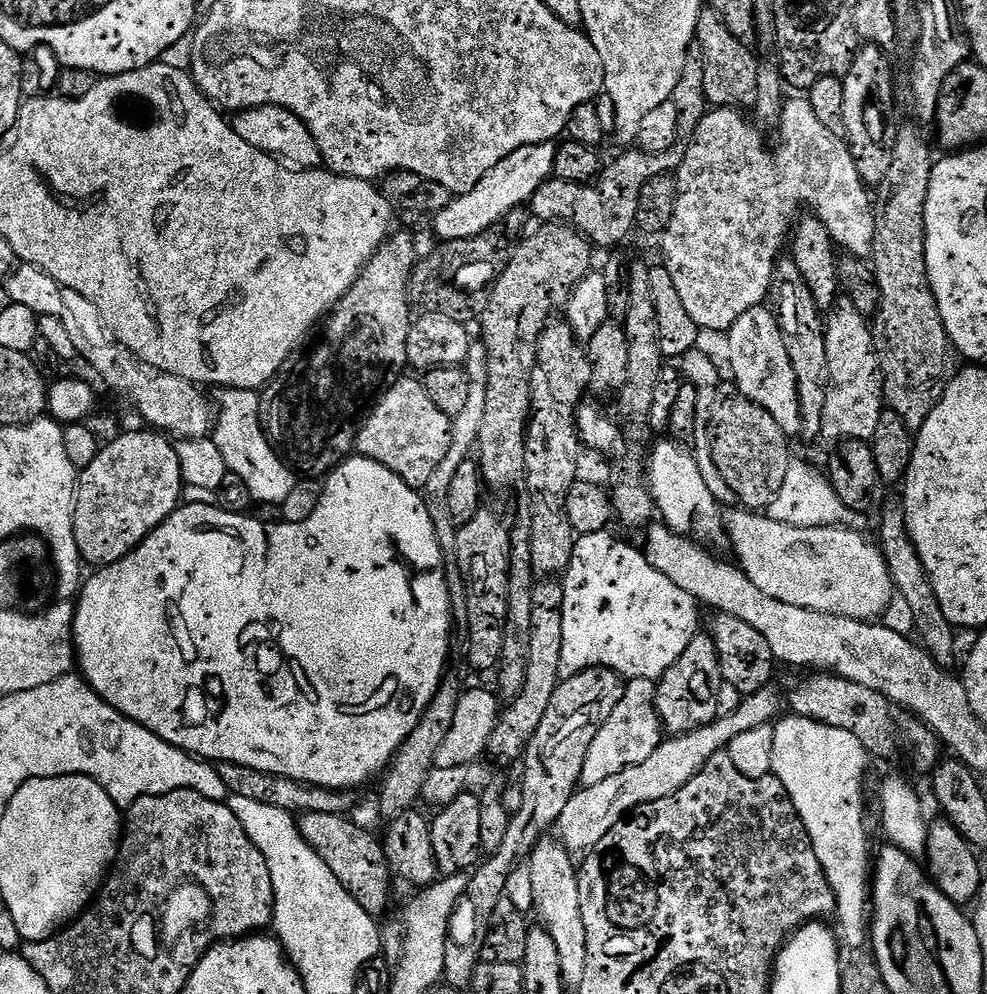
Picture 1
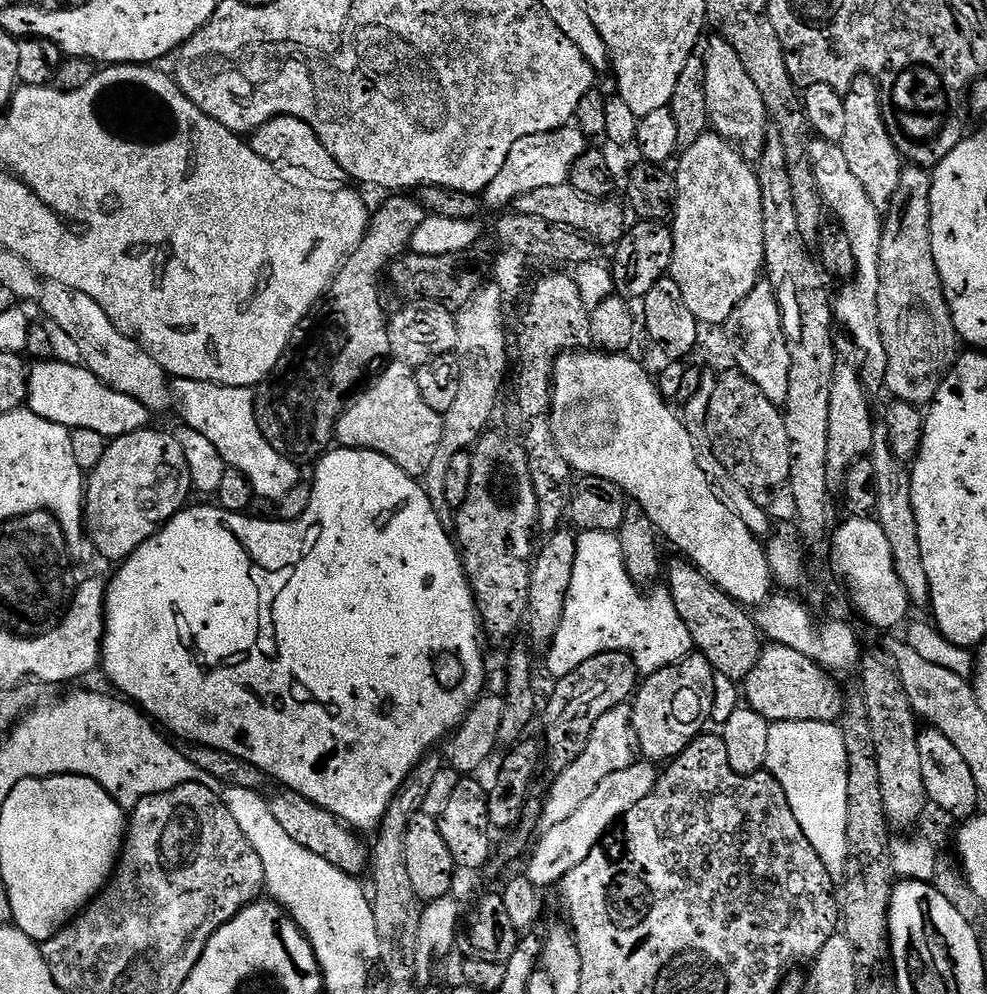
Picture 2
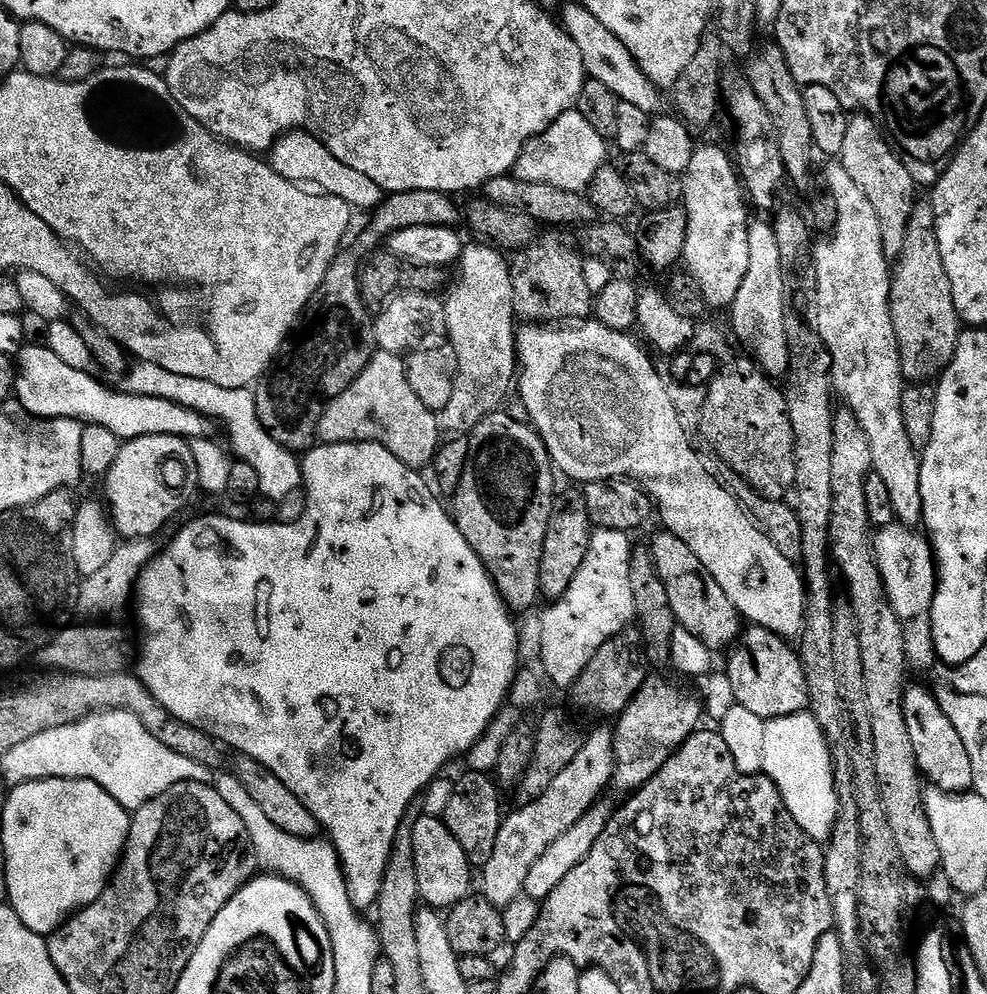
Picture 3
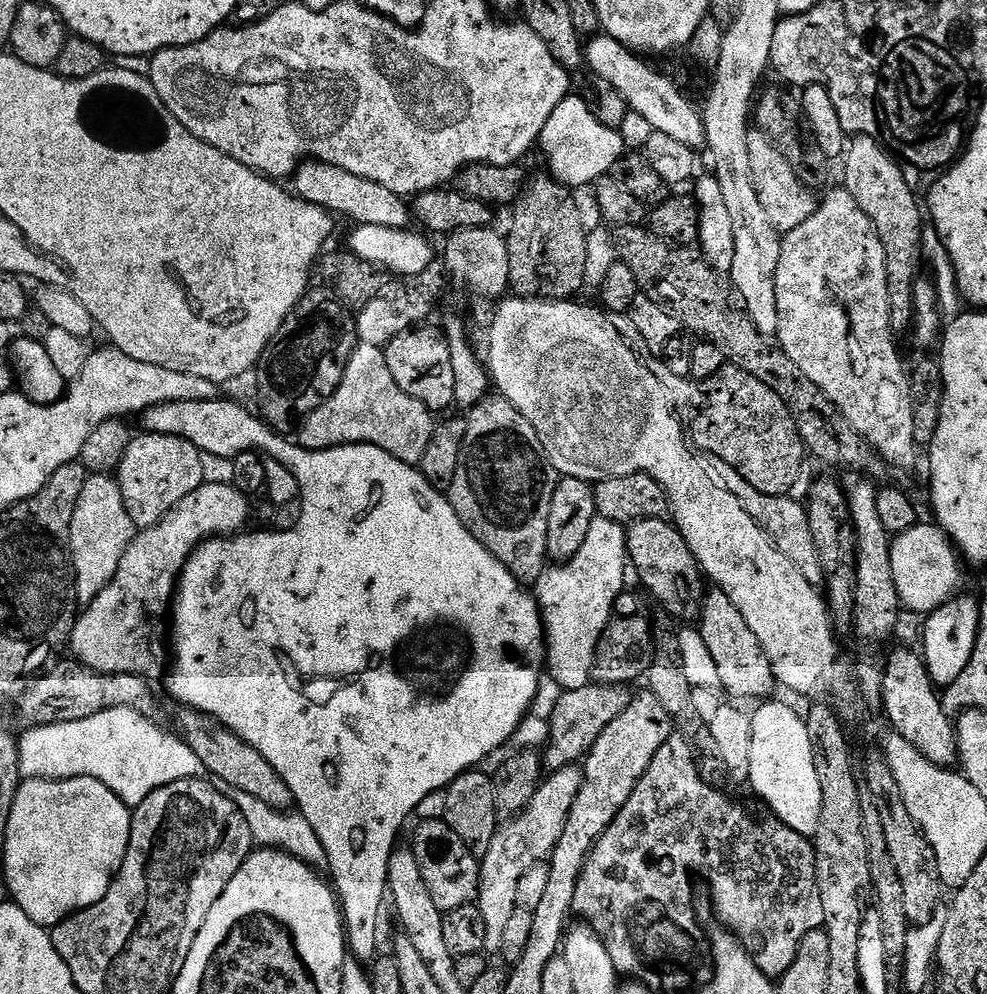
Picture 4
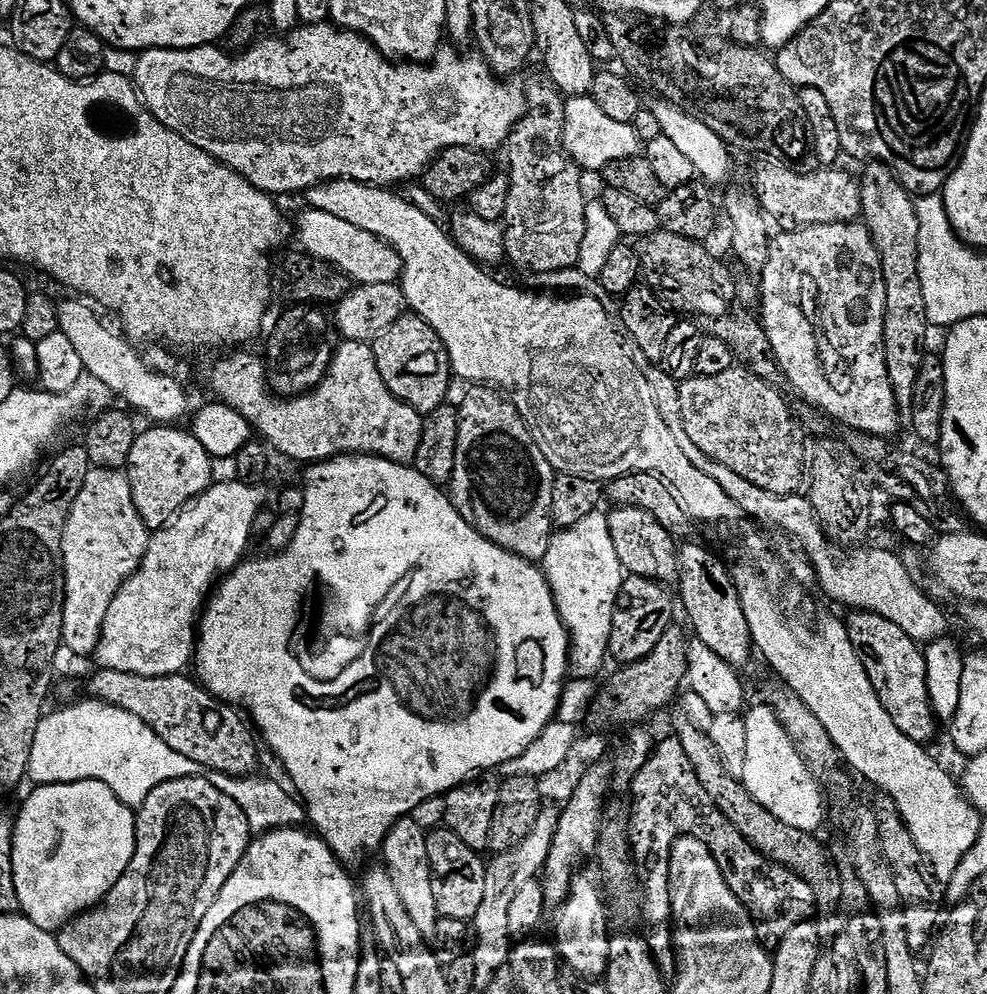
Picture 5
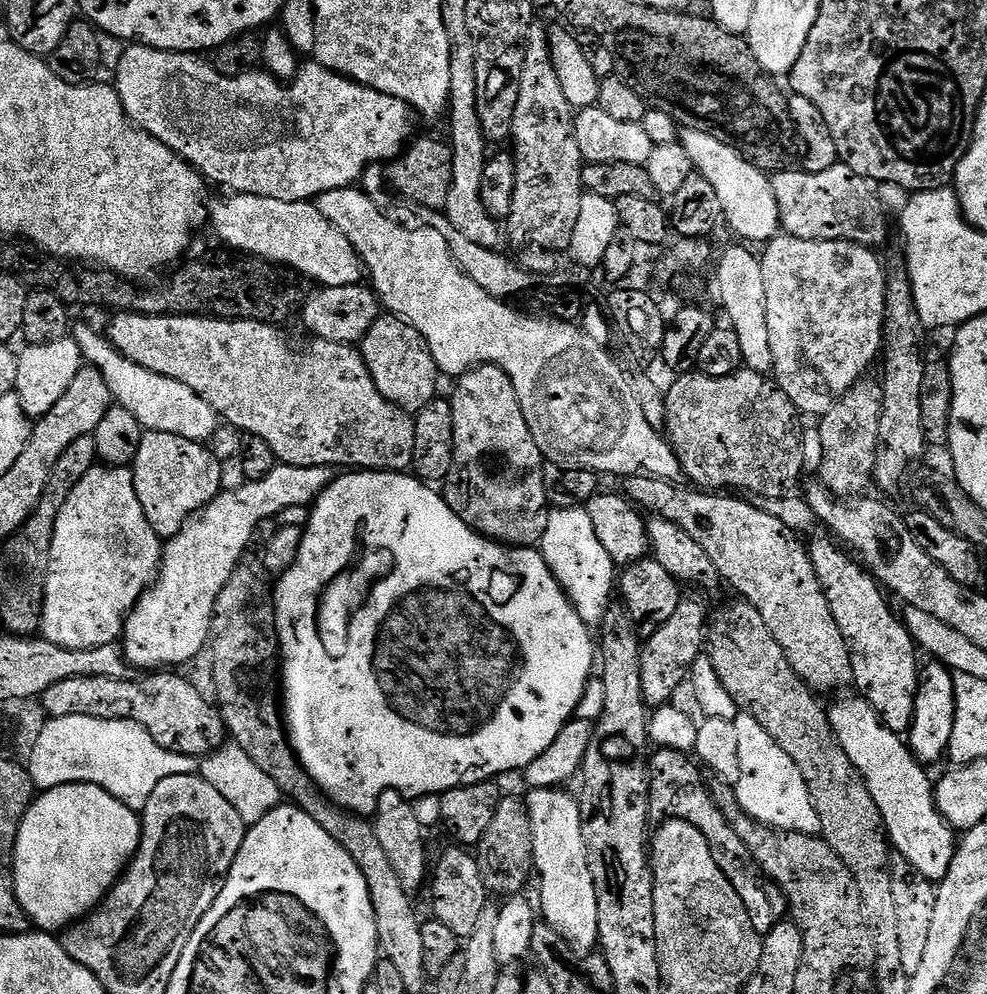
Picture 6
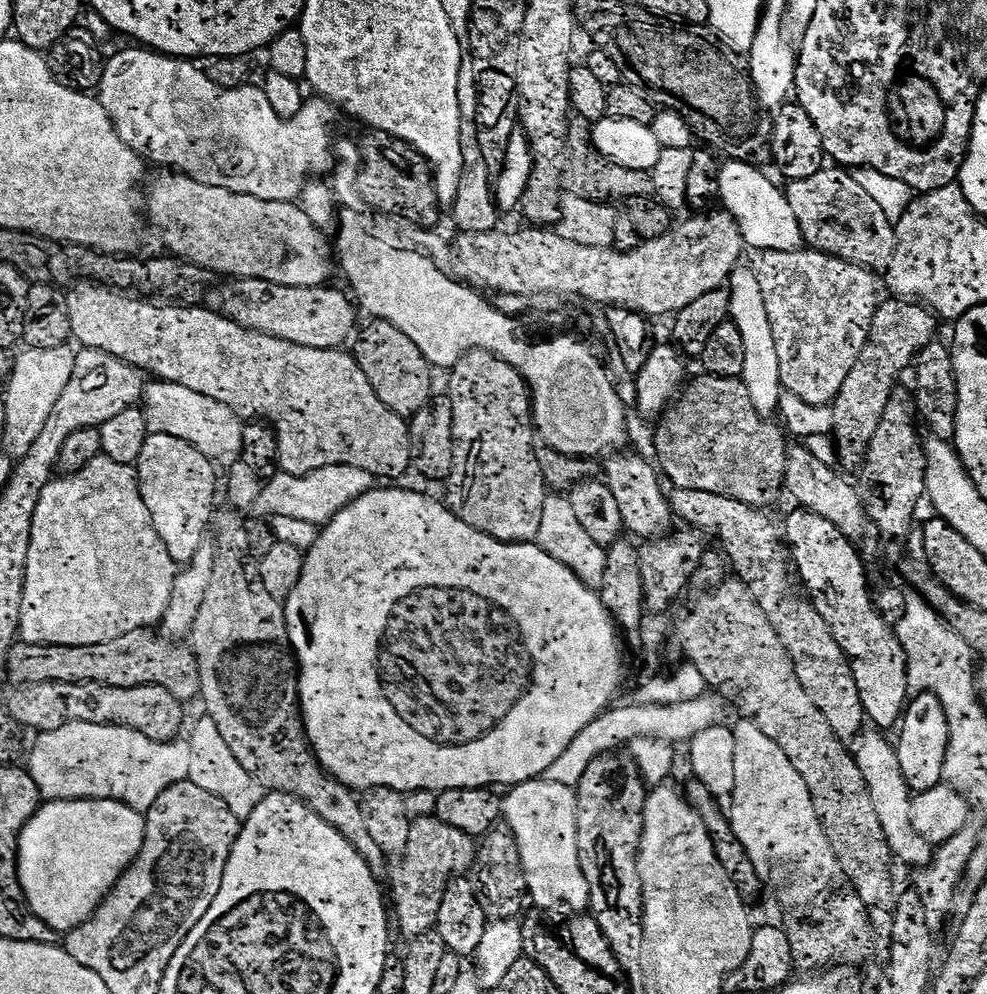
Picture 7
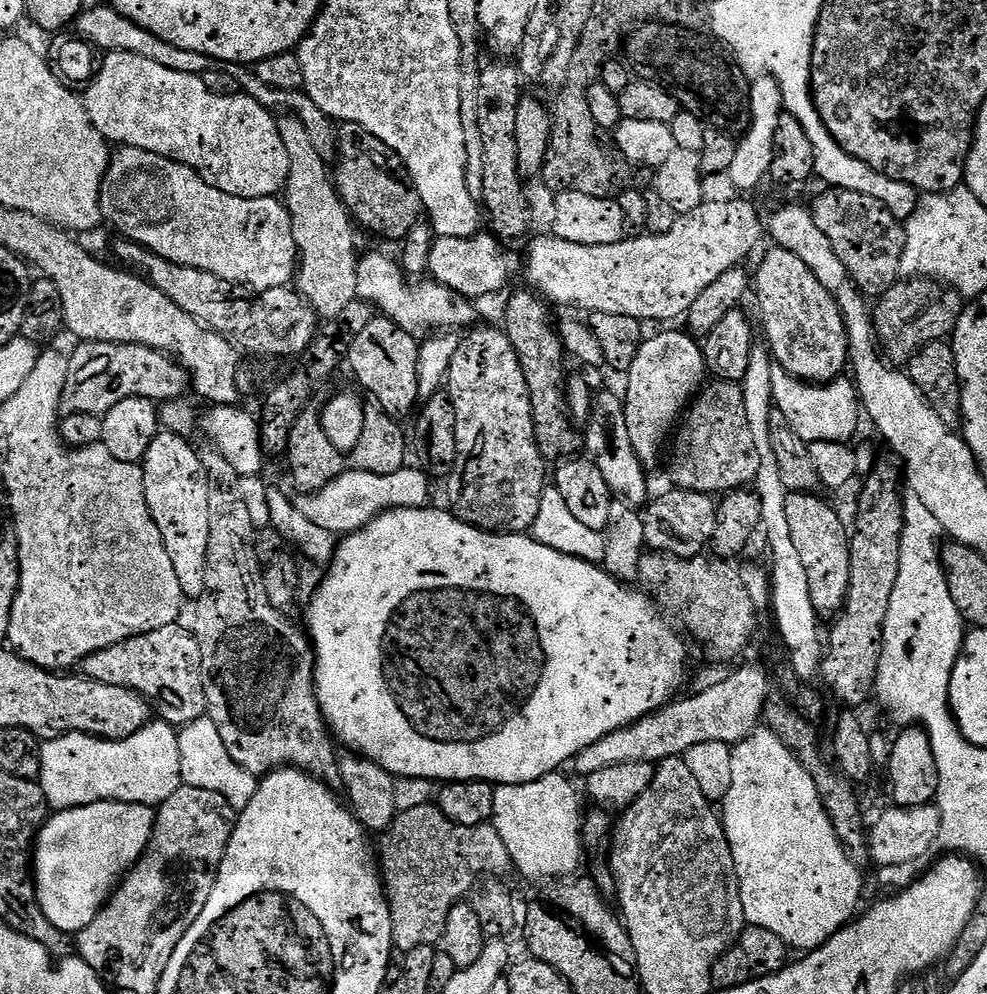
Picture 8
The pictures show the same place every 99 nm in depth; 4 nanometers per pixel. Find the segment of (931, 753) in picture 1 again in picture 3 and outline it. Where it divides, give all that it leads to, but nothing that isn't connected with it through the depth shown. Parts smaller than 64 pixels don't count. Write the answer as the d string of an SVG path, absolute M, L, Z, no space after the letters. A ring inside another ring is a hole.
M748 626L740 632L738 639L731 645L728 656L726 673L733 688L733 698L739 707L750 710L750 714L758 714L762 721L793 716L805 711L809 707L808 679L804 667L800 665L799 655L787 648L785 641L774 632L767 632L764 628Z

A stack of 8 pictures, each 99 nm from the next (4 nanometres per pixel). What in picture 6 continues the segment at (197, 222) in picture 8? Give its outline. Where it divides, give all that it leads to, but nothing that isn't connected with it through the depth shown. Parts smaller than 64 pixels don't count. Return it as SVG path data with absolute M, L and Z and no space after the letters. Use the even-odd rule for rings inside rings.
M228 194L225 200L220 200L210 208L210 224L216 231L216 236L225 244L225 249L236 254L247 254L258 260L267 260L284 270L291 270L299 274L305 281L317 280L317 285L326 288L350 286L359 284L362 280L362 265L360 256L350 246L346 234L338 230L316 209L315 203L303 200L302 202L282 202L278 198L262 198L261 196L246 196L243 194Z

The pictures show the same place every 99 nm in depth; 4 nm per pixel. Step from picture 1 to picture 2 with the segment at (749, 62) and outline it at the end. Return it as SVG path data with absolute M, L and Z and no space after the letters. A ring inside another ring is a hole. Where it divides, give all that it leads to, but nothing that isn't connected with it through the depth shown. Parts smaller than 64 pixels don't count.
M718 35L711 37L708 53L703 53L705 64L706 110L709 125L715 135L720 136L729 144L738 146L745 157L759 157L764 148L764 135L770 126L768 111L764 105L758 86L754 86L750 74L746 74L746 66L742 66L742 58Z

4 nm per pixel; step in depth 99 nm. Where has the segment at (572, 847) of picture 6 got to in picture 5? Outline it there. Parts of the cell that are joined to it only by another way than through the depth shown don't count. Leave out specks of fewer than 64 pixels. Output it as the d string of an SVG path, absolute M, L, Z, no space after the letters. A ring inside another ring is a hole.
M578 874L572 883L570 894L561 908L555 909L556 940L558 956L565 965L572 967L571 971L585 978L603 977L608 969L608 916L604 913L606 900L602 888L595 879L585 874ZM560 943L560 944L559 944Z

